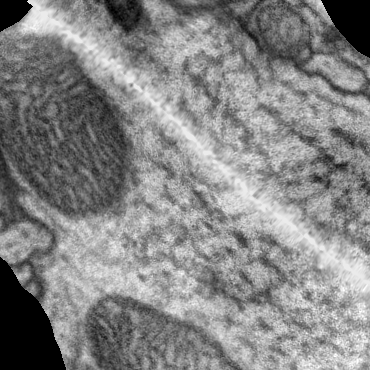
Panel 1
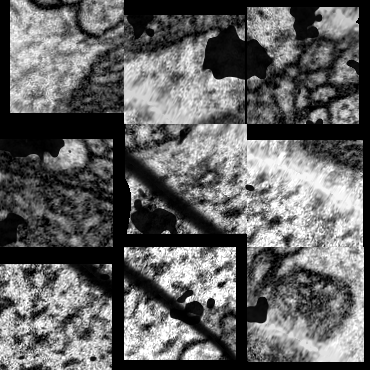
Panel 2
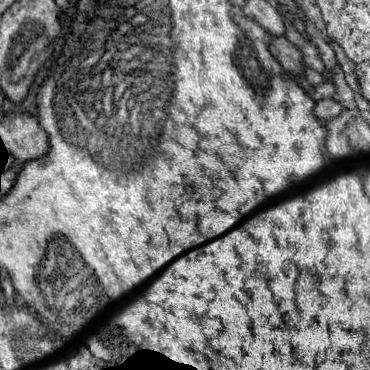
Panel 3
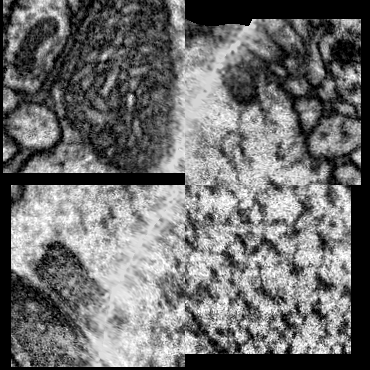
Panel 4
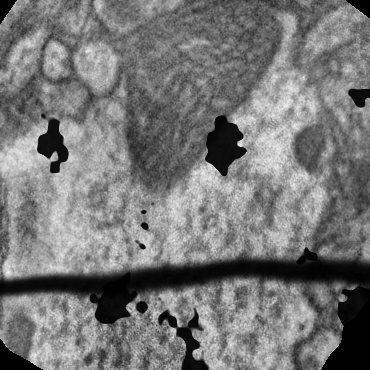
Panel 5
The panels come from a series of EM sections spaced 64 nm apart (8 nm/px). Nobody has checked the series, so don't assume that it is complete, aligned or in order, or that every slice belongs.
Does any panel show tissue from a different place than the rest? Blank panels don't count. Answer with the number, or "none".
none

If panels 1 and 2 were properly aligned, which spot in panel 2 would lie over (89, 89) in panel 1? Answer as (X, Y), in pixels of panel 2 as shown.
(181, 31)

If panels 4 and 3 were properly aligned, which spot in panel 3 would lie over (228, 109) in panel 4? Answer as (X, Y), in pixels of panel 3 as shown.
(250, 116)

